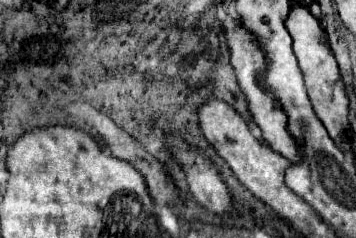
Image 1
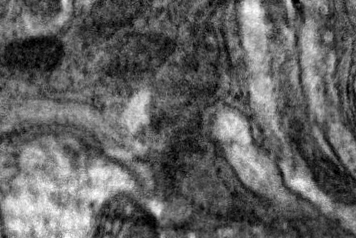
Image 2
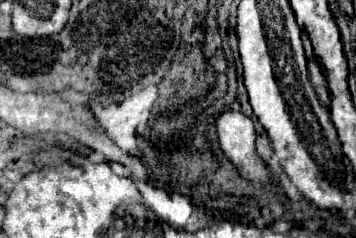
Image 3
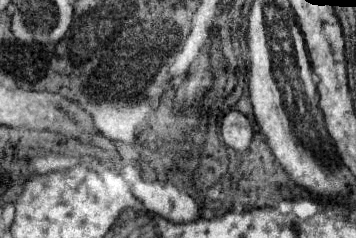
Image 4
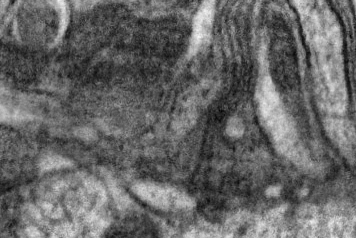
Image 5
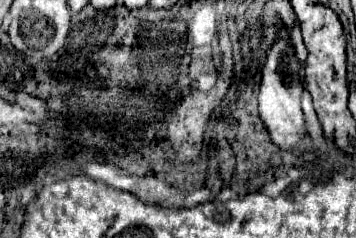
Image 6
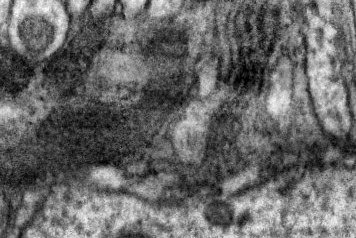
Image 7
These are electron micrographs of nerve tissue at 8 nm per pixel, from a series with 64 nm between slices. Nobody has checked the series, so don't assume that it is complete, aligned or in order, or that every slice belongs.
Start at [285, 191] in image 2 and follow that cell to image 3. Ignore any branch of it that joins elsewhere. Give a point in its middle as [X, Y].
[235, 131]

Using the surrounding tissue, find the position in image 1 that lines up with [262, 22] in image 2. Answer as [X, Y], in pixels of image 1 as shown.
[260, 23]

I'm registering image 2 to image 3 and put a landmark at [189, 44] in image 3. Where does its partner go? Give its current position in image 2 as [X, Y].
[191, 45]

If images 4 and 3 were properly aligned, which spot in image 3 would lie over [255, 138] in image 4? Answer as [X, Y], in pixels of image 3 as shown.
[256, 140]

